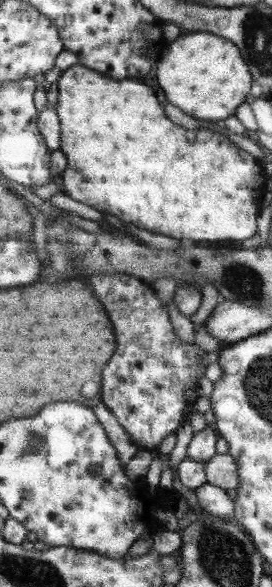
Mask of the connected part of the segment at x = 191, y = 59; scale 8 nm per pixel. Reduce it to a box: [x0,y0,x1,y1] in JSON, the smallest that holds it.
[157,32,253,120]

